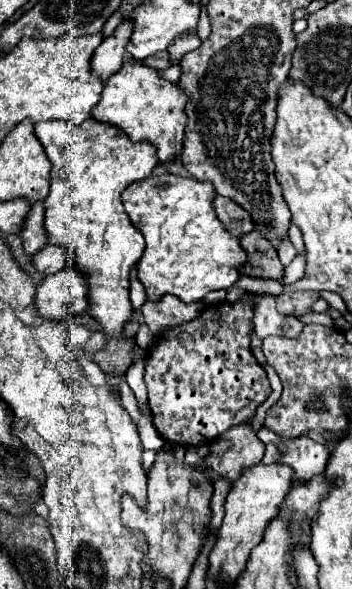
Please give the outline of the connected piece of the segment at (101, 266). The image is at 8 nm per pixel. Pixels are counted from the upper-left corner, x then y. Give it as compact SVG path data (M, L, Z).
M89 118L81 128L67 120L47 120L35 124L35 136L43 144L53 164L51 192L45 200L45 228L51 244L69 248L69 266L89 274L89 314L99 320L103 332L111 336L107 350L91 358L107 372L107 380L117 388L119 374L131 366L131 342L119 334L131 316L129 270L145 250L145 238L127 218L121 192L135 180L149 178L159 164L151 142L131 142L123 130L107 122Z

